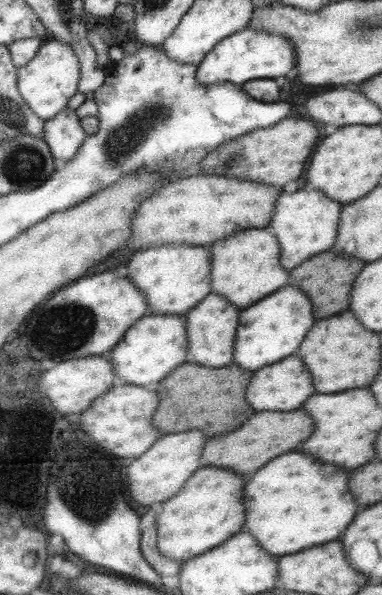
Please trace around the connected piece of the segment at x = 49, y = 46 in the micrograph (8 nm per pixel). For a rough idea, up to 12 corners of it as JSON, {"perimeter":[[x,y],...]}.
{"perimeter":[[45,39],[18,68],[28,107],[45,122],[80,85],[69,44]]}

